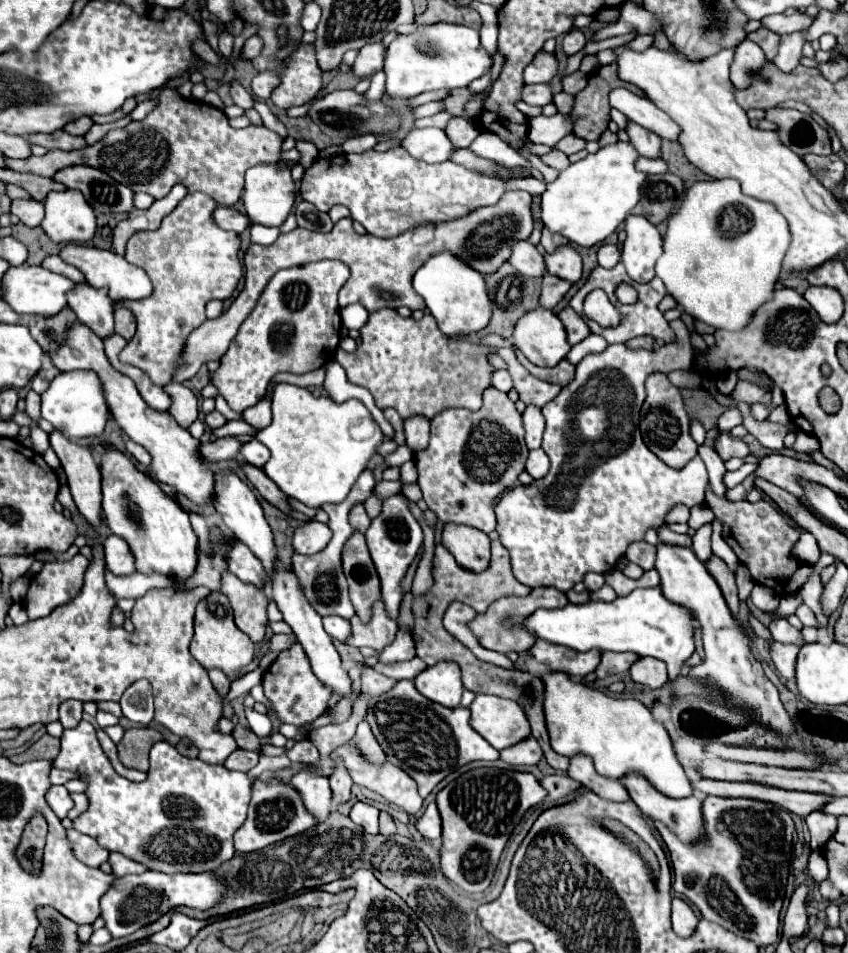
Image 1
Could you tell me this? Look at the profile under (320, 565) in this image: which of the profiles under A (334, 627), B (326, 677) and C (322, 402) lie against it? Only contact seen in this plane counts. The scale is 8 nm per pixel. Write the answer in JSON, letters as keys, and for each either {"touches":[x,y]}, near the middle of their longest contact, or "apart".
{"A":{"touches":[337,615]},"B":{"touches":[304,594]},"C":{"touches":[349,491]}}

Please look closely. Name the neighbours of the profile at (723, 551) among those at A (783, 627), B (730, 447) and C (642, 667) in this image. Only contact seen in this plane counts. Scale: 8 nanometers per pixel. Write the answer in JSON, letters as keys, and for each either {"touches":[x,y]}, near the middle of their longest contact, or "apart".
{"A":"apart","B":"apart","C":"apart"}

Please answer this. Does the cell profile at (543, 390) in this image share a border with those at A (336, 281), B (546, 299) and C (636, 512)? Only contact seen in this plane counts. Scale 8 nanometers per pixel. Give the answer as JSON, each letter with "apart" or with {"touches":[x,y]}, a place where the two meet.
{"A":"apart","B":"apart","C":{"touches":[552,398]}}

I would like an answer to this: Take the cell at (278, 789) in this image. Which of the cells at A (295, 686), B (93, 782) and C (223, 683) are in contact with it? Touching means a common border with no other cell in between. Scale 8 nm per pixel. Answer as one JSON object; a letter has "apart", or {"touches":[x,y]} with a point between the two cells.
{"A":"apart","B":{"touches":[245,817]},"C":"apart"}

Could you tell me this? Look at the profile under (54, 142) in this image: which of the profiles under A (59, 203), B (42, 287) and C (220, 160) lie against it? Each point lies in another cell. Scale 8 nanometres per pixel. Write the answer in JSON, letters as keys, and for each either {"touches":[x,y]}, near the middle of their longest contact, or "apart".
{"A":"apart","B":"apart","C":{"touches":[68,150]}}

